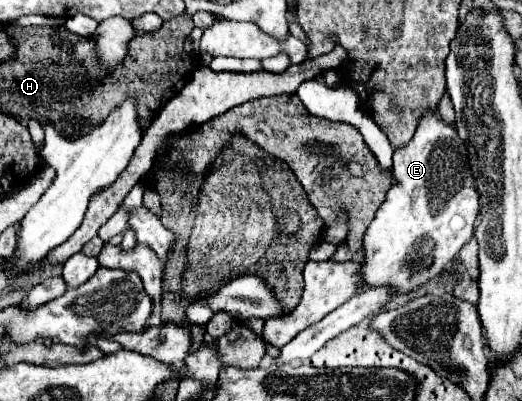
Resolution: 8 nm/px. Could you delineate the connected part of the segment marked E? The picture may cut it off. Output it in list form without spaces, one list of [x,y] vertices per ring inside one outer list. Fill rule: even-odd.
[[[431,111],[431,115],[425,115],[419,121],[411,143],[407,143],[407,147],[399,147],[399,151],[393,153],[393,177],[395,185],[387,191],[387,199],[379,207],[363,237],[365,255],[361,277],[365,285],[395,285],[401,289],[403,295],[407,295],[411,289],[435,279],[441,269],[459,253],[459,249],[469,243],[475,233],[473,223],[479,213],[479,193],[475,189],[465,143],[457,135],[455,127],[443,121],[439,111]]]

